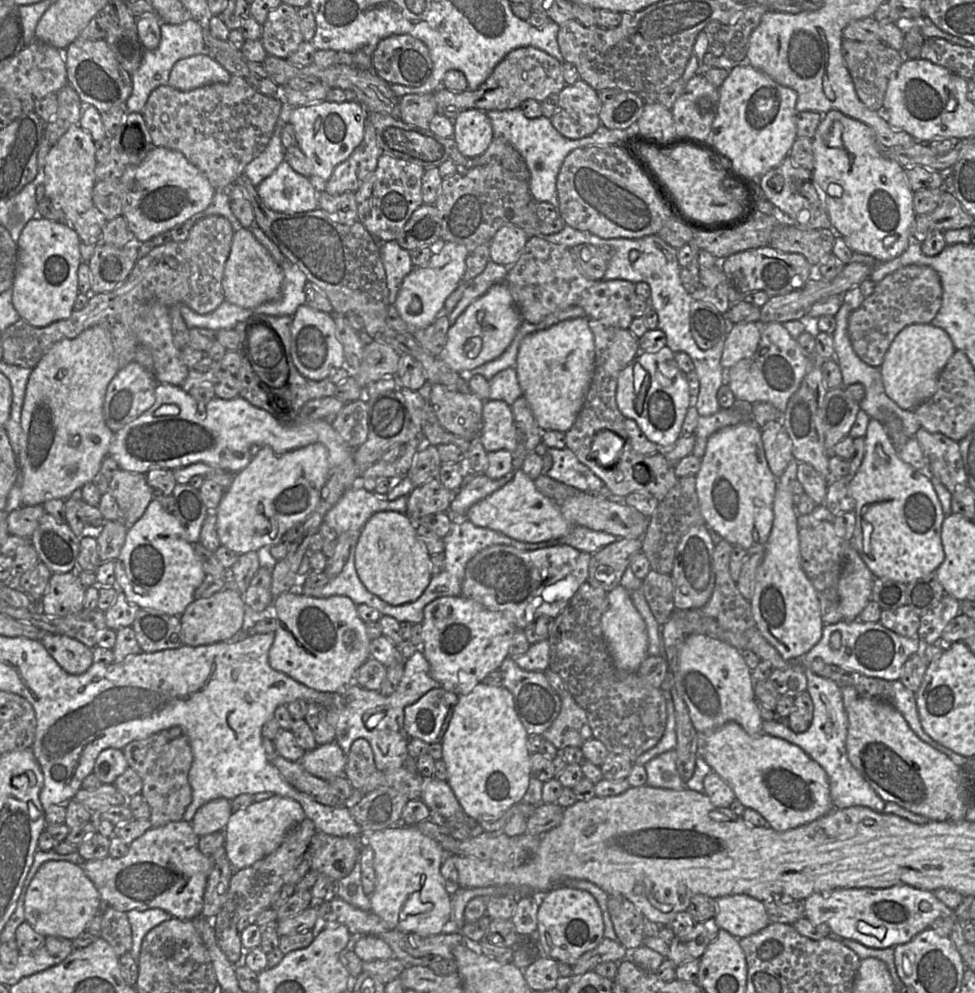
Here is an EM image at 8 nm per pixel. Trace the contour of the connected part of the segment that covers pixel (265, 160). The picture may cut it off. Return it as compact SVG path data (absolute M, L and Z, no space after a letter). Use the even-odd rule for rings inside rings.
M277 120L272 137L265 150L248 163L244 169L244 175L253 186L258 186L264 179L269 177L285 160L285 148L281 142L281 125L283 120Z

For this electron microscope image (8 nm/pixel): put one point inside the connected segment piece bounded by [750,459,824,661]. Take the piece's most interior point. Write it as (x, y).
(785, 607)

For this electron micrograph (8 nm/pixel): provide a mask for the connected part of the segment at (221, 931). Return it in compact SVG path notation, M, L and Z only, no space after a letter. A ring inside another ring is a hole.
M306 817L290 829L274 852L251 866L233 873L226 899L212 920L217 944L232 964L236 964L241 958L242 931L248 925L254 924L262 911L271 907L276 894L284 885L285 875L294 868L298 859L309 847L315 833L314 823Z

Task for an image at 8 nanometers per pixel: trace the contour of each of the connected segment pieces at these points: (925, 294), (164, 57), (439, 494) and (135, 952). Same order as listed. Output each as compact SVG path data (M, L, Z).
M907 265L876 283L874 291L848 318L848 333L855 353L865 363L880 368L895 336L906 326L930 323L942 303L939 274L926 265Z
M193 19L177 25L161 22L160 29L161 40L158 47L146 50L140 66L131 74L132 92L125 103L128 112L142 113L151 92L161 85L168 84L171 69L178 60L207 53L202 27Z
M436 477L429 479L408 494L405 514L415 522L428 514L446 512L455 492L445 488Z
M153 908L144 911L130 910L126 912L132 932L131 955L138 962L141 945L146 934L155 926L172 918L168 912Z

